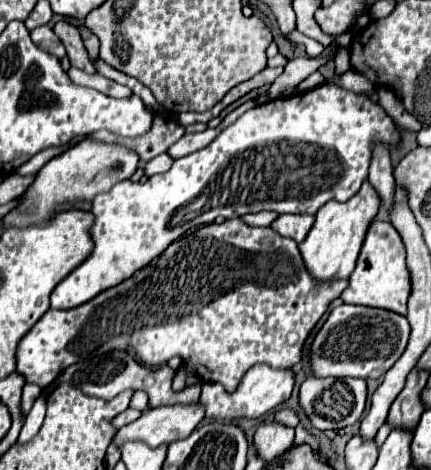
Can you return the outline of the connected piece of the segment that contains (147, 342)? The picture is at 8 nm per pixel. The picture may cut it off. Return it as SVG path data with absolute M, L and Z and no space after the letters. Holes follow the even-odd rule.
M239 218L225 220L223 224L209 224L209 226L195 230L193 234L185 234L179 240L175 240L161 256L157 256L157 260L153 260L151 264L141 268L141 272L135 272L129 280L123 280L121 284L117 284L117 288L109 288L109 290L101 292L101 296L89 300L89 304L81 304L81 308L69 308L65 312L61 312L61 310L45 312L45 316L27 332L27 336L17 346L17 372L23 374L27 378L27 382L35 382L37 386L47 388L67 366L79 362L79 358L103 356L105 352L129 350L129 346L131 346L135 350L135 356L139 358L139 362L149 370L161 368L163 364L167 364L169 358L177 356L183 360L185 366L191 366L199 374L201 382L221 382L225 386L225 390L233 392L237 388L237 384L241 382L241 378L245 376L245 372L255 364L267 364L271 368L291 368L293 364L297 364L301 358L301 348L303 348L305 338L309 336L313 326L319 322L319 318L325 314L327 304L331 300L335 300L345 288L347 288L347 280L333 280L333 284L317 284L309 276L309 272L305 270L305 264L303 264L301 254L297 250L297 242L277 236L277 232L273 232L271 228L251 228L251 226L243 224ZM291 332L295 338L293 344L289 342Z

